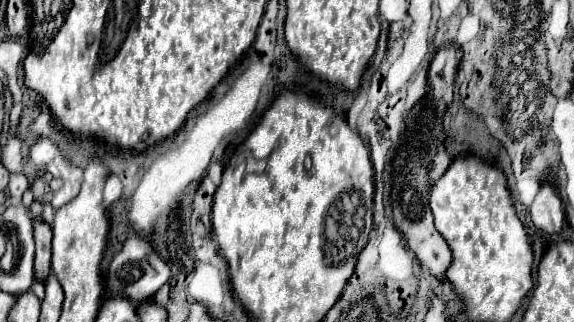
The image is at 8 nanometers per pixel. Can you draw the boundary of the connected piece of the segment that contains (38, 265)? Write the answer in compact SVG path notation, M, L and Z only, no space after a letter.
M35 218L33 236L35 236L35 274L39 280L45 280L51 268L51 228L49 224Z

